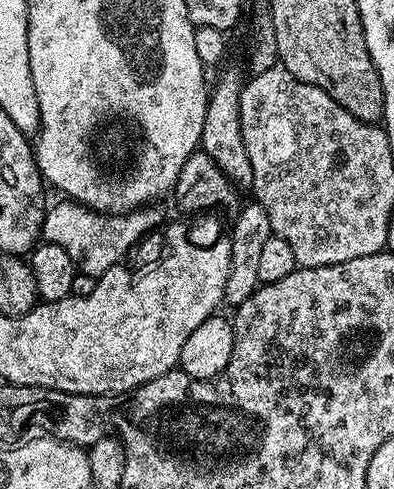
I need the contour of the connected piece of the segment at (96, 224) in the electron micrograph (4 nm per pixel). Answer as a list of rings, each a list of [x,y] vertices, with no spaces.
[[[61,201],[47,210],[42,218],[41,238],[47,243],[60,245],[64,253],[72,258],[75,268],[81,274],[102,275],[108,269],[119,266],[122,259],[153,227],[162,223],[162,211],[158,205],[147,205],[124,215],[106,215],[103,211],[93,211],[83,203]]]

